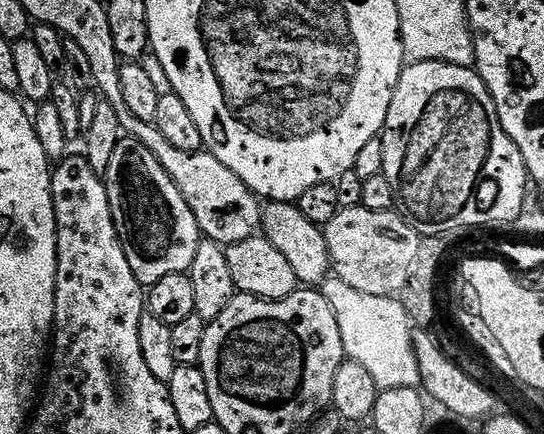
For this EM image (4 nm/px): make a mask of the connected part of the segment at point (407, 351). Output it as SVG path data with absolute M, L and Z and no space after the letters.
M336 278L326 279L319 290L339 328L344 357L364 370L374 386L382 391L391 388L419 388L422 385L418 358L413 346L413 326L400 299L393 296L372 296L371 293L360 292Z

